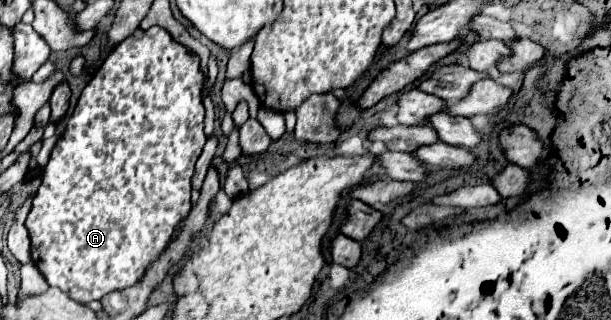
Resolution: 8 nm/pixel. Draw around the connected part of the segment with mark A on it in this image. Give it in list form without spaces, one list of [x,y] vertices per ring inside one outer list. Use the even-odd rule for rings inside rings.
[[[153,26],[149,30],[137,28],[133,36],[125,38],[103,62],[103,66],[95,72],[91,82],[85,86],[77,106],[71,115],[71,120],[67,122],[67,130],[63,138],[57,142],[53,148],[51,160],[45,166],[43,182],[37,190],[37,196],[33,198],[31,212],[25,220],[25,226],[31,236],[31,258],[35,266],[41,270],[49,286],[61,288],[63,292],[69,292],[69,296],[77,302],[89,304],[93,300],[101,300],[105,294],[113,290],[125,290],[141,282],[145,276],[147,268],[161,256],[161,252],[167,250],[167,246],[173,240],[173,232],[177,226],[185,220],[185,216],[191,212],[191,178],[193,178],[193,168],[199,158],[199,152],[203,150],[205,144],[205,134],[203,134],[203,102],[201,102],[201,84],[203,84],[203,72],[199,70],[199,58],[193,56],[185,46],[177,44],[171,34],[159,26]],[[149,78],[159,78],[159,88],[157,84],[153,86]]]

